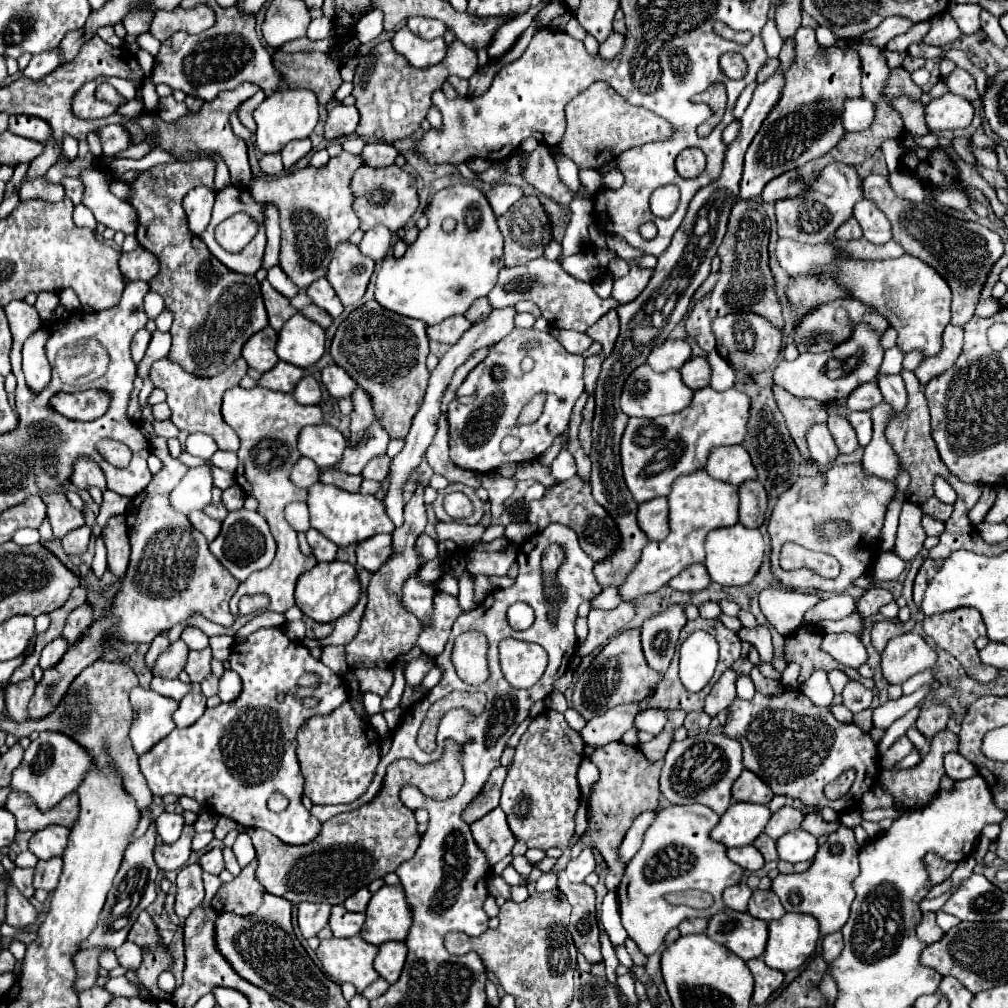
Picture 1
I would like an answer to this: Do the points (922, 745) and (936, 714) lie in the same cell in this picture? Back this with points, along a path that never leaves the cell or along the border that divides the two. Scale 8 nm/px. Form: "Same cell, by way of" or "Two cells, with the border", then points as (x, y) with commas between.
Two cells, with the border (915, 726), (917, 727), (917, 730), (920, 733), (922, 733), (922, 735), (924, 735), (924, 737), (927, 737), (930, 740)

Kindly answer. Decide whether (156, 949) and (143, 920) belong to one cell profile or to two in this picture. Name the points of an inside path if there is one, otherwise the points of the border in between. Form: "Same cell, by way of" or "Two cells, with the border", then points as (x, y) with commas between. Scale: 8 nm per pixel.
Same cell, by way of (151, 935)

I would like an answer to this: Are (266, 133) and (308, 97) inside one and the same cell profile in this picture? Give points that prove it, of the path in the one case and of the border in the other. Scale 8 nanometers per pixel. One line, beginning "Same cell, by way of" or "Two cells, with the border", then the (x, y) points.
Same cell, by way of (298, 109)

